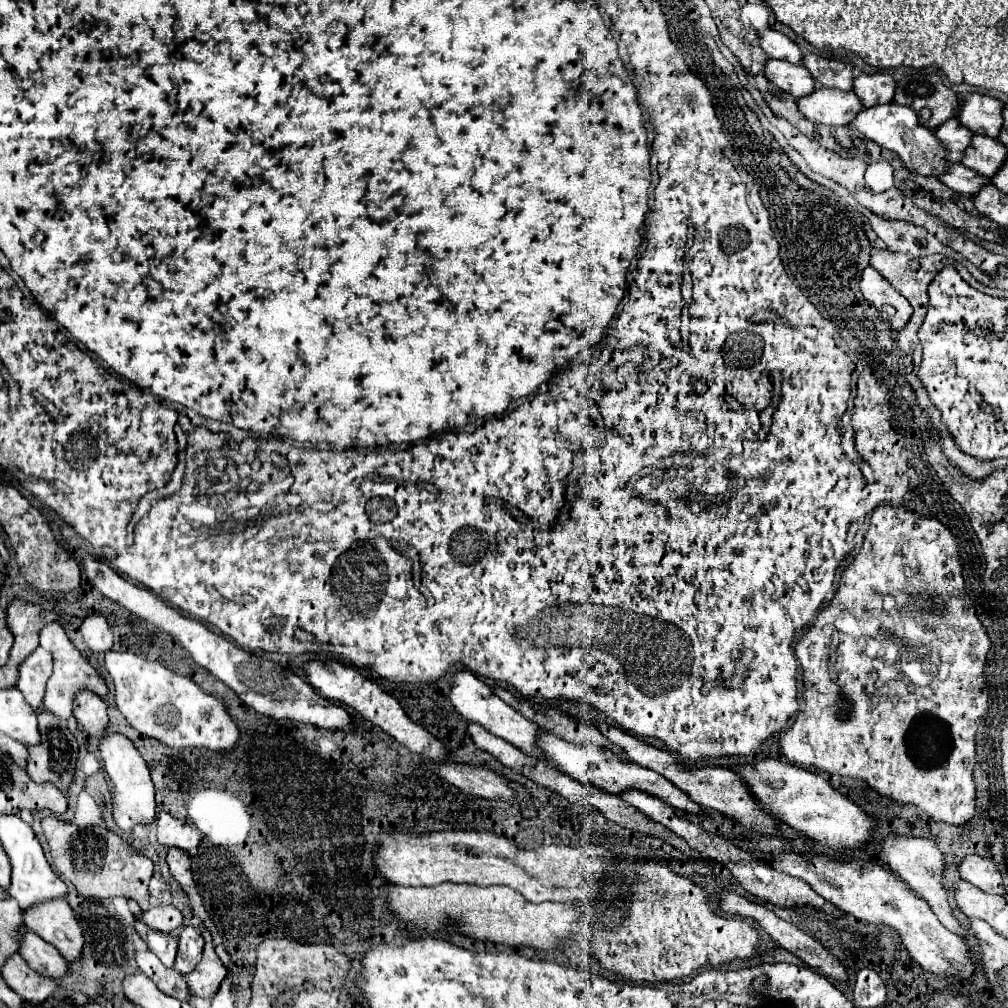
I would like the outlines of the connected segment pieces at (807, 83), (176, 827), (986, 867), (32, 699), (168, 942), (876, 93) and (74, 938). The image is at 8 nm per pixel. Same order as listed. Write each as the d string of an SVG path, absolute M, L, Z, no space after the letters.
M768 60L766 62L766 78L770 82L774 82L778 88L782 88L784 92L792 94L794 98L808 96L816 88L812 74L804 66L788 64L784 60Z
M160 812L156 816L156 824L158 824L158 842L160 844L182 848L190 856L194 856L198 852L198 846L204 836L190 822L178 820L178 818L170 816L168 812Z
M976 854L966 856L964 862L960 864L960 876L988 894L1004 894L1000 870L988 858L982 858Z
M36 648L22 664L20 664L20 678L16 688L24 694L26 702L38 710L44 700L46 682L52 674L52 654L44 648Z
M136 920L136 932L140 932L140 938L148 944L148 948L162 960L164 966L172 966L174 958L176 958L176 948L178 948L178 940L170 934L162 934L158 930L152 930L148 926L144 926L140 920Z
M860 74L854 78L854 92L860 96L866 108L892 102L896 82L892 74Z
M64 898L32 906L24 912L24 922L40 938L54 944L68 962L80 960L84 950L82 928Z

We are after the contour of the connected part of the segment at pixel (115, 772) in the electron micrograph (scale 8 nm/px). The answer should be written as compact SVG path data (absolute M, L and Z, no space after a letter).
M104 734L100 738L100 756L104 760L104 770L110 776L110 780L116 786L116 796L114 796L114 818L116 824L130 832L134 826L152 822L156 812L156 802L154 802L154 784L150 780L150 772L134 744L122 736L122 734Z

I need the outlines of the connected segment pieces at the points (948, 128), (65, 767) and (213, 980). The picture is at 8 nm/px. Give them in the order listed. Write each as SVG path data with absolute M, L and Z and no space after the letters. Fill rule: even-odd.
M956 118L948 120L946 124L942 124L940 128L934 130L936 136L942 140L942 144L948 150L948 160L952 160L954 164L962 160L964 156L964 148L968 148L968 144L972 142L972 132L968 132L968 128L964 128Z
M38 712L38 722L40 722L40 734L42 734L42 742L38 746L30 746L30 758L28 758L28 776L32 780L36 780L38 784L42 782L52 782L56 788L60 788L64 792L64 796L68 794L68 786L74 780L74 772L76 772L76 756L78 756L78 742L72 736L72 732L68 730L66 722L62 722L60 718L56 718L50 712Z
M202 928L206 946L204 946L204 958L200 960L200 964L194 968L194 972L190 972L186 976L188 986L190 986L190 994L192 996L200 996L200 998L212 998L222 980L226 978L228 970L222 964L222 960L218 958L218 954L214 952L214 944L212 944L212 936L208 934L206 928ZM206 932L206 934L204 934Z

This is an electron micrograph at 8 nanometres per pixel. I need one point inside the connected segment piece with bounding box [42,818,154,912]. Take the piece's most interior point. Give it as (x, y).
(100, 864)

